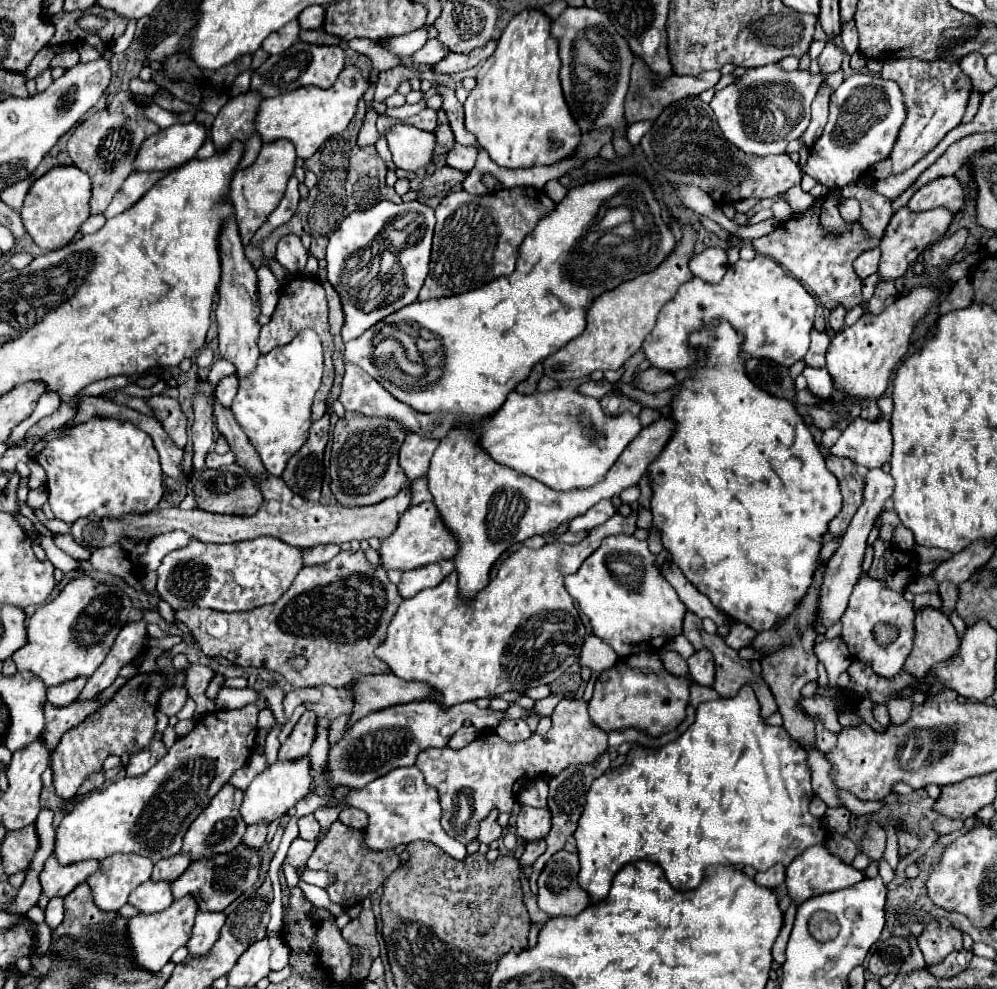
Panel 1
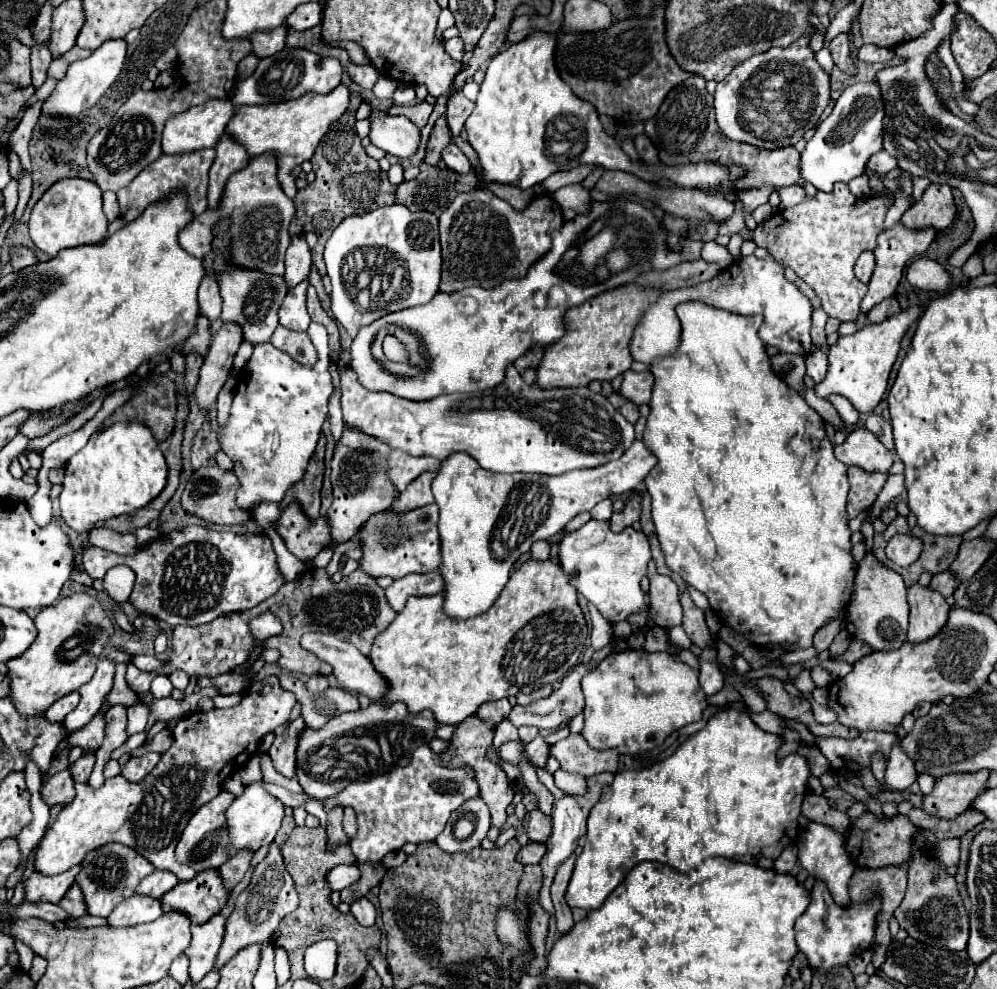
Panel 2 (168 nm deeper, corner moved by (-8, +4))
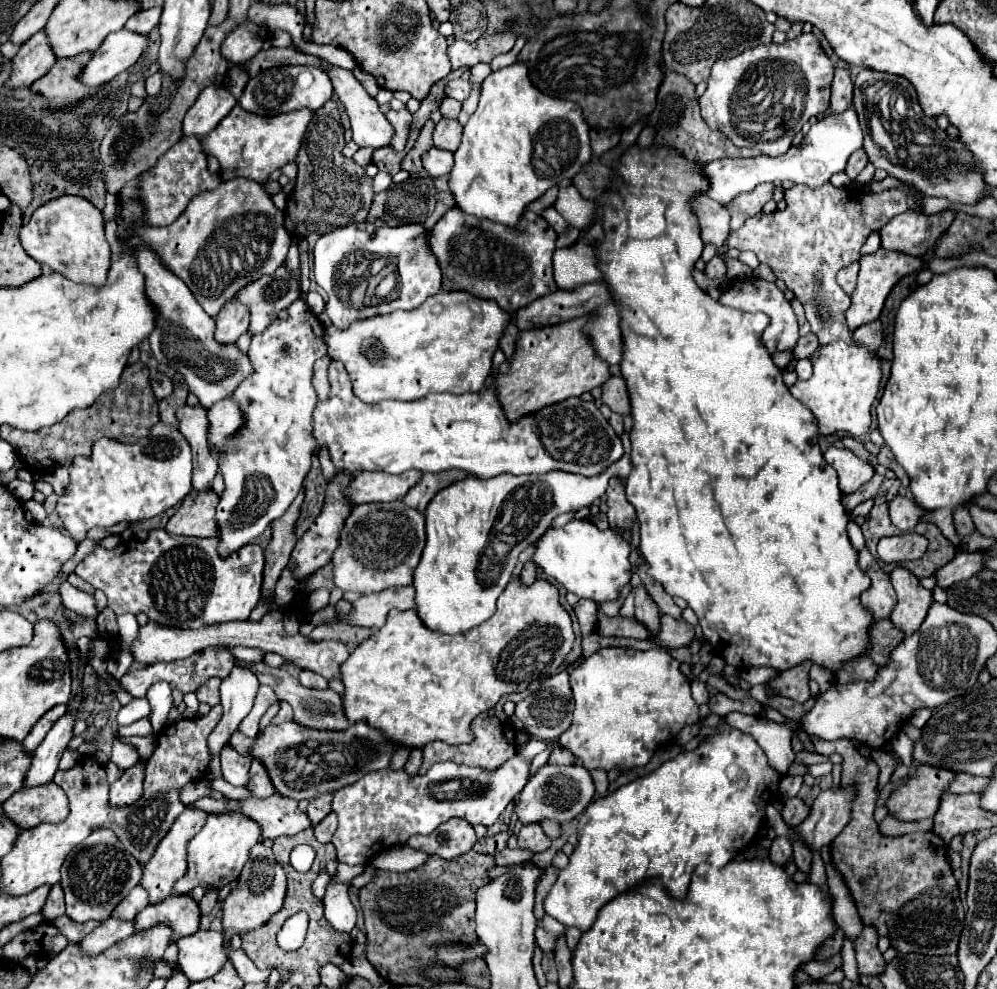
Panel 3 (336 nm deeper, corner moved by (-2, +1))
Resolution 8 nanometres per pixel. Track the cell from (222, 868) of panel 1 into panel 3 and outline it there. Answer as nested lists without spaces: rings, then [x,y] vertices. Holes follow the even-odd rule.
[[[169,896],[165,902],[141,910],[133,920],[133,926],[135,932],[141,932],[159,922],[167,922],[173,930],[173,942],[177,942],[177,938],[195,934],[199,930],[199,920],[199,906],[191,896]]]

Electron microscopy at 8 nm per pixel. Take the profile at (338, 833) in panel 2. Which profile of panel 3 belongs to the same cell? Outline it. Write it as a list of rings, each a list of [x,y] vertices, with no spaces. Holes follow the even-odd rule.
[[[321,794],[321,798],[309,800],[307,816],[311,818],[313,824],[319,824],[331,812],[331,800],[333,800],[333,794]]]

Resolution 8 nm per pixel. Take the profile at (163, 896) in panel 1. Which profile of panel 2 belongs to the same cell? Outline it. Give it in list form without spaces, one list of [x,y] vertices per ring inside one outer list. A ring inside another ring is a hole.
[[[135,893],[133,897],[119,903],[119,907],[115,907],[115,911],[107,919],[113,927],[129,927],[155,921],[159,915],[163,915],[161,899],[151,899],[151,895]]]

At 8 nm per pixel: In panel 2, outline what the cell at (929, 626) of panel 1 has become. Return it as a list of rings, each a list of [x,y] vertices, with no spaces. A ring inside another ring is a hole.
[[[921,585],[909,587],[907,597],[911,605],[911,619],[907,629],[909,643],[925,643],[947,625],[947,613],[951,607],[943,595]]]

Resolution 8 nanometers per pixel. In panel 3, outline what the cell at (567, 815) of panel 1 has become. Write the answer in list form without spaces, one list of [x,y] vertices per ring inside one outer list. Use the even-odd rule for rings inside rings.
[[[545,916],[539,922],[539,928],[535,934],[537,934],[537,946],[543,952],[555,952],[555,942],[557,942],[557,938],[565,936],[565,926],[559,924],[557,920],[553,920],[551,916]]]

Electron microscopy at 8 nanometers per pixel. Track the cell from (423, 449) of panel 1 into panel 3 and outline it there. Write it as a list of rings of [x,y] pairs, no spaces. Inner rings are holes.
[[[407,470],[403,474],[363,472],[351,478],[343,494],[351,506],[367,502],[395,502],[401,500],[409,492],[409,488],[413,488],[419,482],[419,478],[419,470]]]

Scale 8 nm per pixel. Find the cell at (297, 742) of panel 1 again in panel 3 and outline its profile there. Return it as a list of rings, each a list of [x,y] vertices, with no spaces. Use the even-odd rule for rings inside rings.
[[[251,762],[247,790],[251,792],[253,798],[269,798],[275,794],[275,788],[273,788],[273,784],[267,776],[267,770],[263,768],[261,762]]]

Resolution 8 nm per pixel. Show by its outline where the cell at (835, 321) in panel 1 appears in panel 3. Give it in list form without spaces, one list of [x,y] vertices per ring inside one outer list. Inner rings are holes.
[[[809,332],[807,336],[799,338],[797,346],[795,346],[791,352],[793,352],[793,358],[795,358],[795,360],[801,360],[801,358],[809,358],[809,356],[811,356],[811,354],[813,354],[817,348],[819,348],[817,336]]]

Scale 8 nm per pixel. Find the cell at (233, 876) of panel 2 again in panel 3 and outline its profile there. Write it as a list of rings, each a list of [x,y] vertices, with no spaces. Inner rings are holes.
[[[207,890],[207,892],[205,892],[205,896],[203,896],[203,900],[199,902],[201,916],[209,914],[209,912],[215,908],[215,904],[217,904],[217,890]]]

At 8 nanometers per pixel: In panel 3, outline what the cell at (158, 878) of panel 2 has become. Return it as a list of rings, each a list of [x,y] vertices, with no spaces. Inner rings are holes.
[[[135,886],[129,892],[129,896],[117,906],[117,910],[113,910],[113,916],[121,918],[121,920],[133,920],[147,904],[149,904],[147,892],[141,886]]]

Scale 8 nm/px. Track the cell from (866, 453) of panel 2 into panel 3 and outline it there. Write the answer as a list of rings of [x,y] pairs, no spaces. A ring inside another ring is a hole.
[[[831,446],[823,458],[835,468],[835,472],[839,474],[839,488],[843,494],[851,494],[855,492],[861,484],[865,484],[871,476],[873,476],[873,466],[867,464],[865,460],[857,458],[851,450],[847,448],[835,448]]]

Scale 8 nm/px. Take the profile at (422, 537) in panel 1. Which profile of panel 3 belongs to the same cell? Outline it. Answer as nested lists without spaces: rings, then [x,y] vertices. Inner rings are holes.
[[[401,500],[361,504],[347,516],[339,546],[333,552],[333,584],[343,592],[373,594],[393,586],[409,586],[425,546],[425,516]]]

